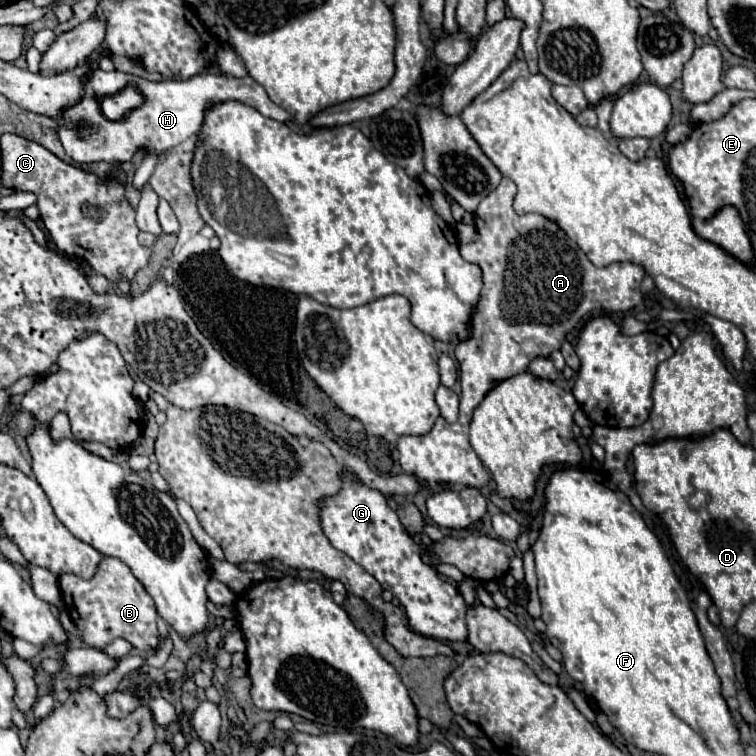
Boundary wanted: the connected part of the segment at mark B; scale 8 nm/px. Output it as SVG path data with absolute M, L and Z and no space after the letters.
M105 556L93 580L81 580L75 574L63 574L59 576L59 586L65 610L89 646L103 650L115 638L129 640L141 652L149 652L159 646L157 610L153 598L121 560Z

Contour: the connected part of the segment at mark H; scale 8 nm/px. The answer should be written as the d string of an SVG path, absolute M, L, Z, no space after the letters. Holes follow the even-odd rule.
M93 70L85 84L83 100L77 106L71 106L69 110L65 110L65 114L57 120L61 126L59 138L61 138L61 144L65 146L65 152L79 164L99 162L99 160L121 164L121 162L129 162L137 150L145 150L145 152L155 150L155 152L163 154L167 150L181 146L185 140L195 138L205 122L205 112L209 108L229 102L229 100L249 104L249 106L257 108L263 116L279 120L279 122L291 120L291 116L285 110L281 110L281 106L277 106L267 96L263 86L259 82L255 82L251 76L235 78L235 76L227 76L219 70L211 70L211 72L203 72L203 74L197 74L187 80L167 80L165 78L161 82L149 82L139 76L123 74L117 70L113 70L113 72ZM131 82L137 84L139 92L145 96L145 102L139 108L131 110L121 122L107 120L101 114L99 100L103 96L121 92Z

